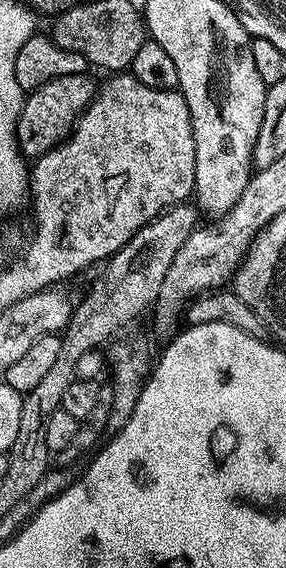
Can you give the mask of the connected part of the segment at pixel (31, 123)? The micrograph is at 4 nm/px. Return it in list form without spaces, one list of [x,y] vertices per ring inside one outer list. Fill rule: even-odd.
[[[66,74],[66,78],[54,78],[54,82],[46,82],[25,95],[16,123],[16,141],[25,157],[46,154],[68,138],[98,91],[97,81],[90,77],[88,74]]]

